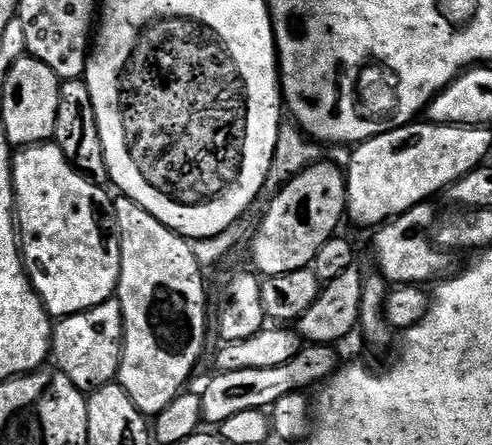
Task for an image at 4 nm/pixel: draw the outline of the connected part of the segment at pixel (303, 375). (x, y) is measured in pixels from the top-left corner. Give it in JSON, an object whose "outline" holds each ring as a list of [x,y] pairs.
{"outline":[[[311,345],[299,349],[298,354],[280,367],[264,367],[248,371],[215,372],[214,378],[201,390],[202,419],[207,426],[220,427],[240,411],[269,410],[278,400],[290,394],[313,390],[330,380],[340,368],[339,350],[333,345]]]}

